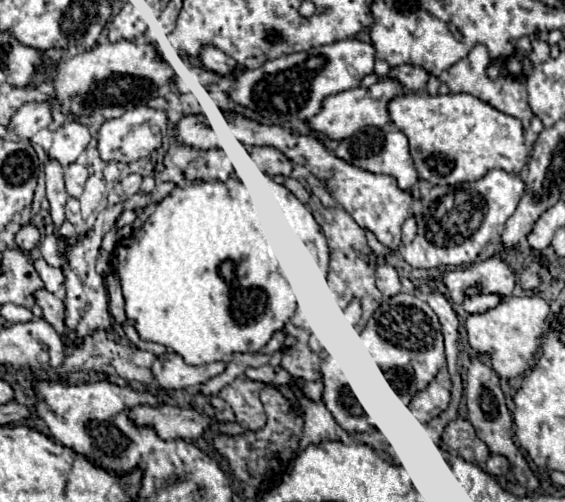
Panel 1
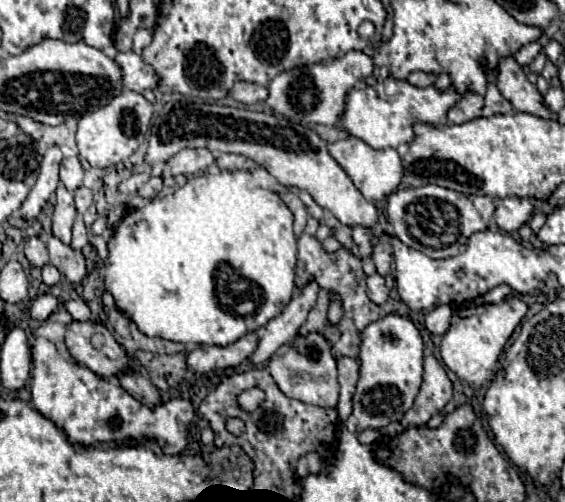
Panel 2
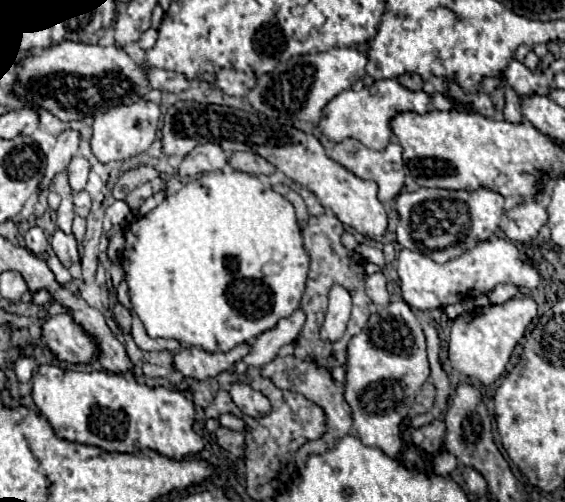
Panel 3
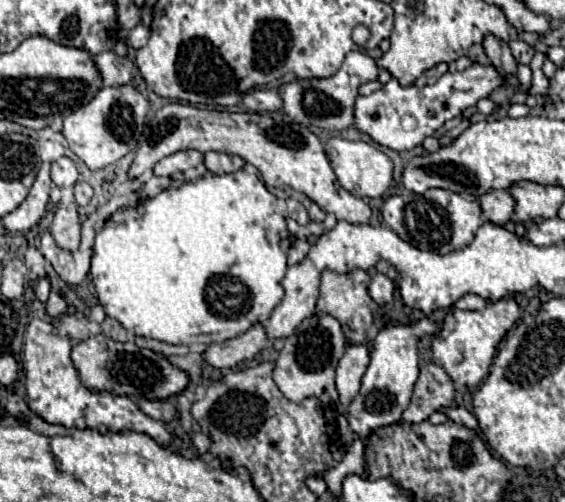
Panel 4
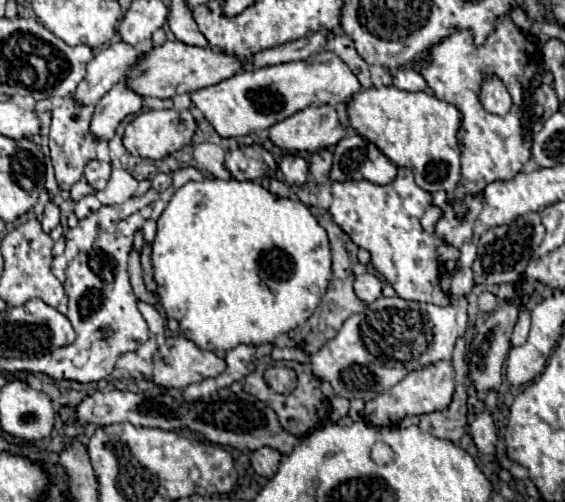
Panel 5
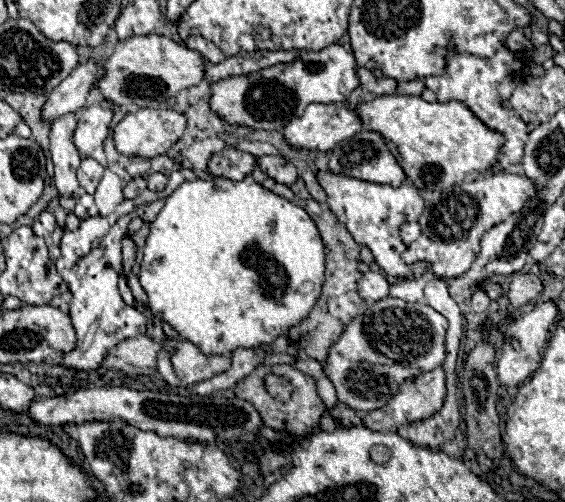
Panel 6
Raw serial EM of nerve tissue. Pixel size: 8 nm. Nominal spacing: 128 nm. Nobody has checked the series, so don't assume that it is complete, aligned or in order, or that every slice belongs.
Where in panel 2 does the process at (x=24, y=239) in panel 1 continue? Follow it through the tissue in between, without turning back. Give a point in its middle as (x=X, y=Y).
(x=36, y=250)

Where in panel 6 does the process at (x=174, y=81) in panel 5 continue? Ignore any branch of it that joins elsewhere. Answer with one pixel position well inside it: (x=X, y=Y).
(x=147, y=69)

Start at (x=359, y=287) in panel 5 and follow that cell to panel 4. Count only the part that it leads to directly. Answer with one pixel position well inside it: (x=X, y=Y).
(x=381, y=289)

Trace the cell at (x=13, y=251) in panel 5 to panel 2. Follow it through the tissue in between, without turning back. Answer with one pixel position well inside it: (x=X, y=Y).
(x=14, y=284)

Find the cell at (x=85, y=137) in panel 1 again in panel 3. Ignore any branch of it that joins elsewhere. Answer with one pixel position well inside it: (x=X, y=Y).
(x=67, y=146)

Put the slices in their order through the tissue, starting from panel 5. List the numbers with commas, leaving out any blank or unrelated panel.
5, 6, 1, 3, 2, 4

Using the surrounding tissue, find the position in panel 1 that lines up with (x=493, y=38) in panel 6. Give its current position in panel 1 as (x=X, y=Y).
(x=507, y=29)

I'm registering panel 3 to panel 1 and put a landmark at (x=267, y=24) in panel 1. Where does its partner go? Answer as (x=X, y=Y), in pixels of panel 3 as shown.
(x=262, y=27)

